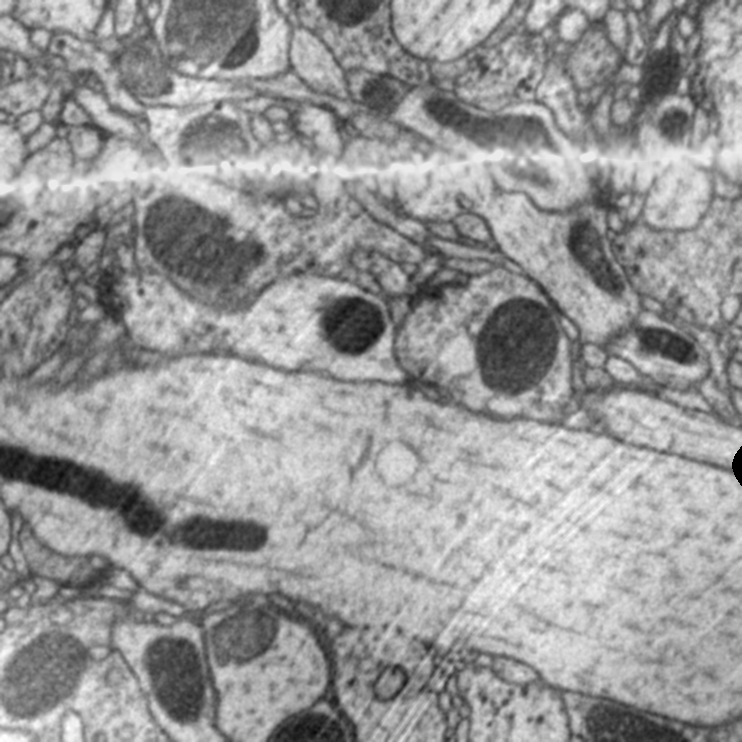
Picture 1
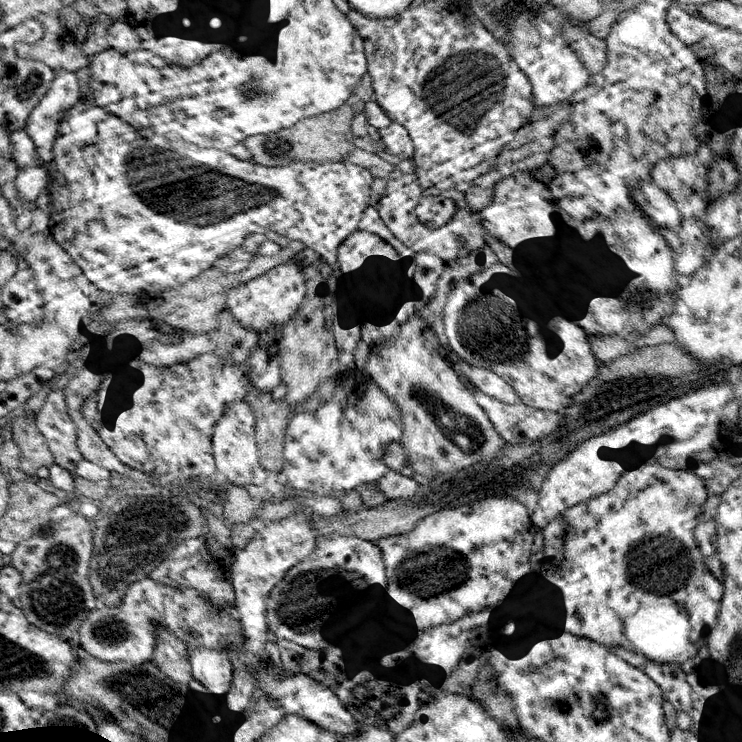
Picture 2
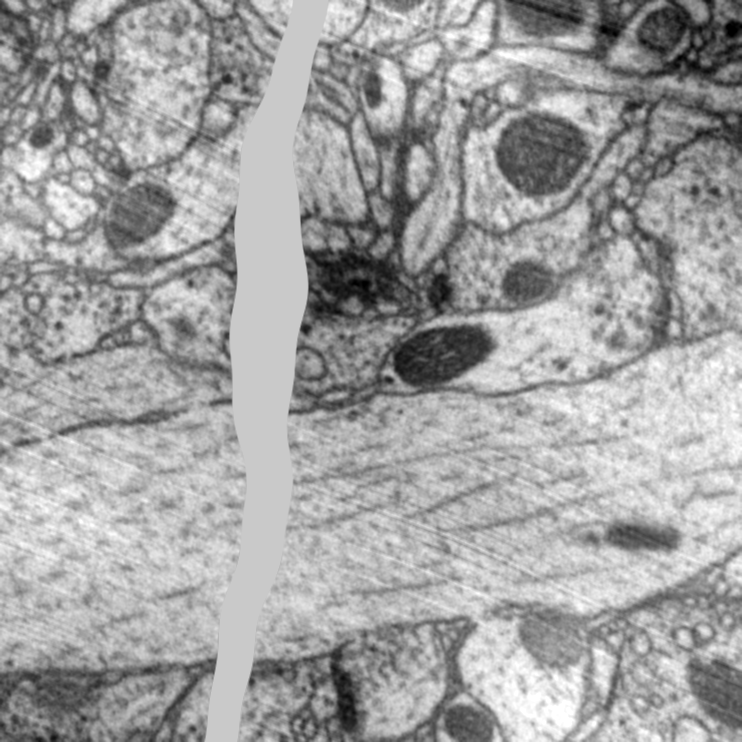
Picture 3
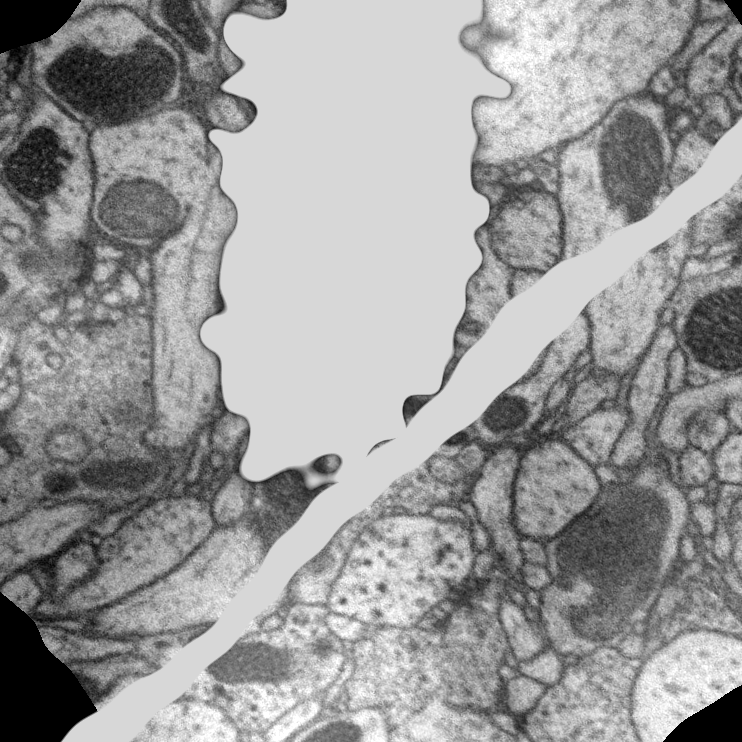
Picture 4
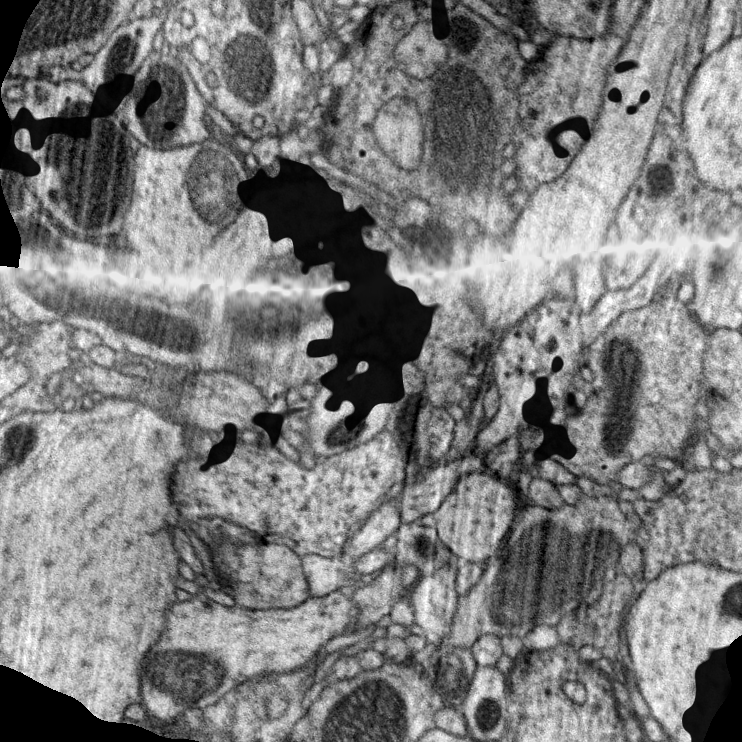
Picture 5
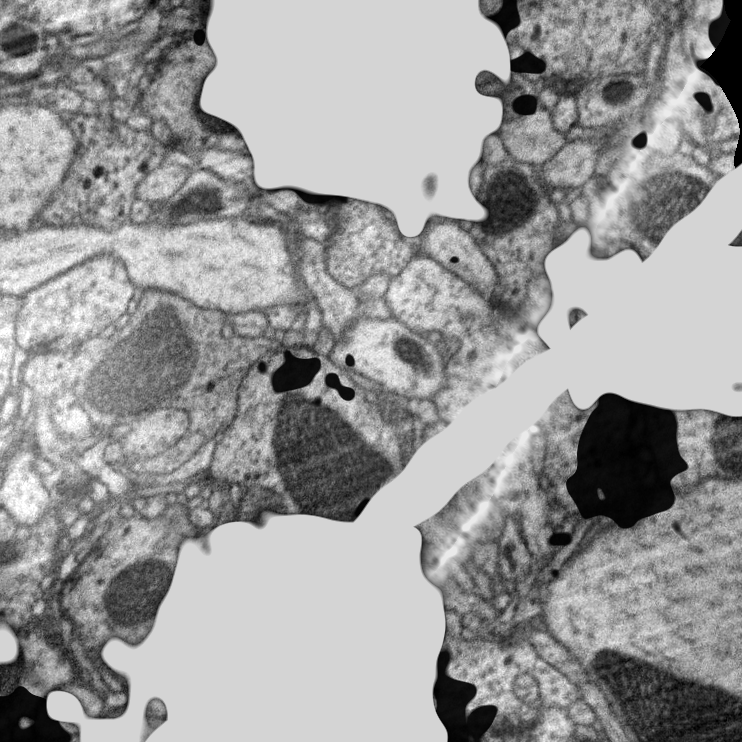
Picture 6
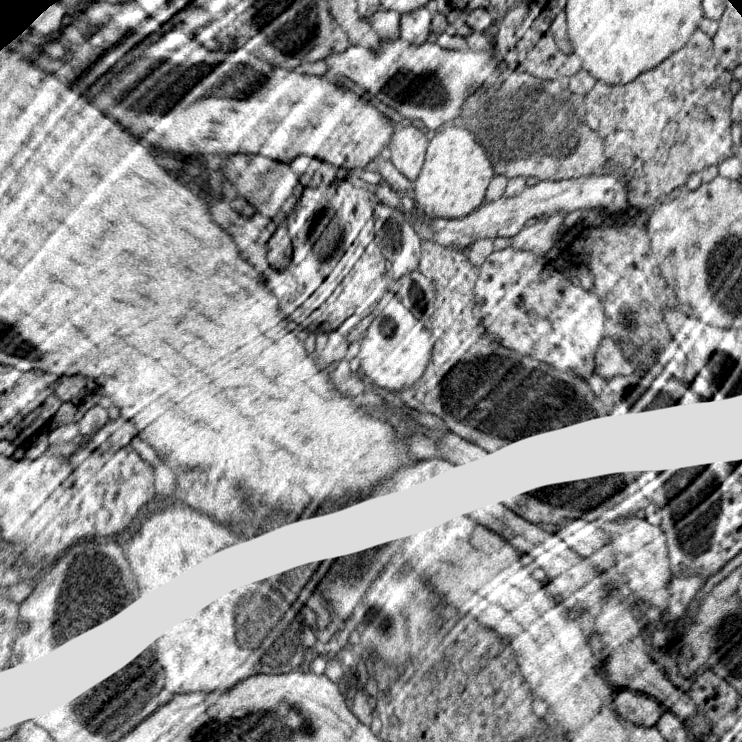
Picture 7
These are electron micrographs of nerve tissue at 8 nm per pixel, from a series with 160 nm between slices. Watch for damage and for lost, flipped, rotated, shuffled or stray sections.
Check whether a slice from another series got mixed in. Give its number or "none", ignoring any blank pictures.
2

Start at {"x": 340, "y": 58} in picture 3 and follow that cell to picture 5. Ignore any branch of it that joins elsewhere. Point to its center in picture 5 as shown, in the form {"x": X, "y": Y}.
{"x": 707, "y": 516}

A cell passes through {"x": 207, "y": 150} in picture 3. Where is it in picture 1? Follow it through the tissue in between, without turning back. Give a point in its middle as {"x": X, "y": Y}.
{"x": 571, "y": 260}

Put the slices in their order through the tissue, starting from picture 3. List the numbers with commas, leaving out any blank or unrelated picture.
3, 1, 7, 4, 5, 6

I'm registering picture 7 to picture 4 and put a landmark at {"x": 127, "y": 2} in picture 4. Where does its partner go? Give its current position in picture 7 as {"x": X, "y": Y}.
{"x": 13, "y": 612}

